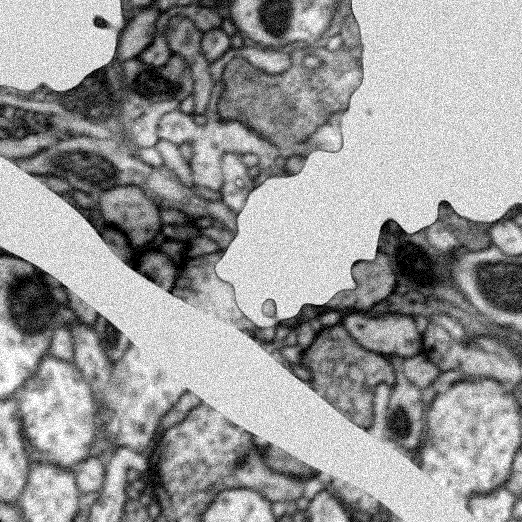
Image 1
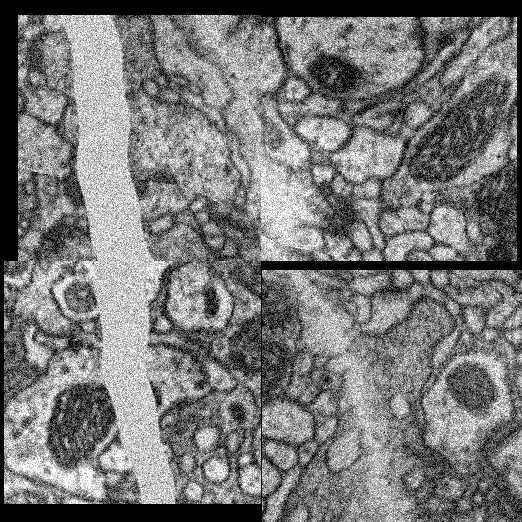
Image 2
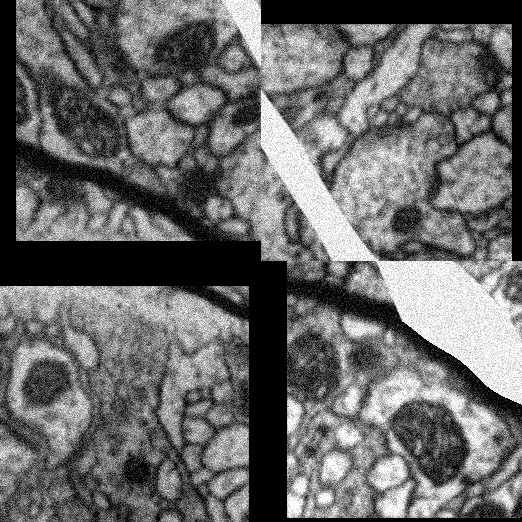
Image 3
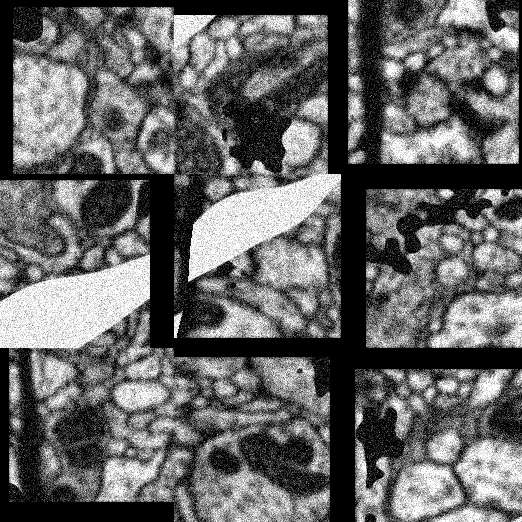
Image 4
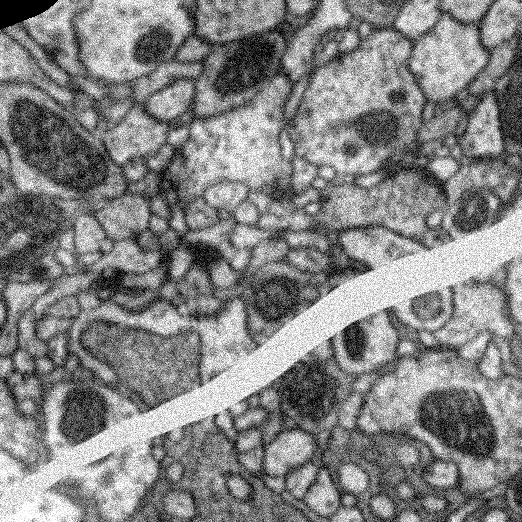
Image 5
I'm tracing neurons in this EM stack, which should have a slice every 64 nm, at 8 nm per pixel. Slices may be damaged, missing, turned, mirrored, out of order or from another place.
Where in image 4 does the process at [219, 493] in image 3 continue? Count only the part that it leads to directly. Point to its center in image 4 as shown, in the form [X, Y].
[147, 367]

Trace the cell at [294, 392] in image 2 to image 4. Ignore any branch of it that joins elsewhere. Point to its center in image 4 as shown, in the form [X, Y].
[141, 419]

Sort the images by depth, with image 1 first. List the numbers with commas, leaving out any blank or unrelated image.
1, 3, 2, 5, 4

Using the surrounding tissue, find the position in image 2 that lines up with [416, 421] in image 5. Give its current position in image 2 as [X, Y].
[161, 401]

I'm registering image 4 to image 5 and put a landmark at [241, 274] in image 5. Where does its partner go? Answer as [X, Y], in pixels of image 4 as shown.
[418, 45]

